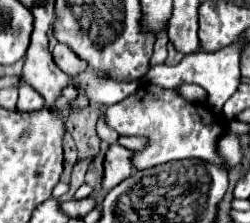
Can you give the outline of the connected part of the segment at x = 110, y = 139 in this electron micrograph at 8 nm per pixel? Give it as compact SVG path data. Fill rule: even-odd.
M106 107L100 111L100 119L98 119L98 125L96 125L96 133L98 133L98 137L100 137L102 141L114 145L116 139L118 139L118 133L106 125L106 119L104 119L104 117L106 117Z

